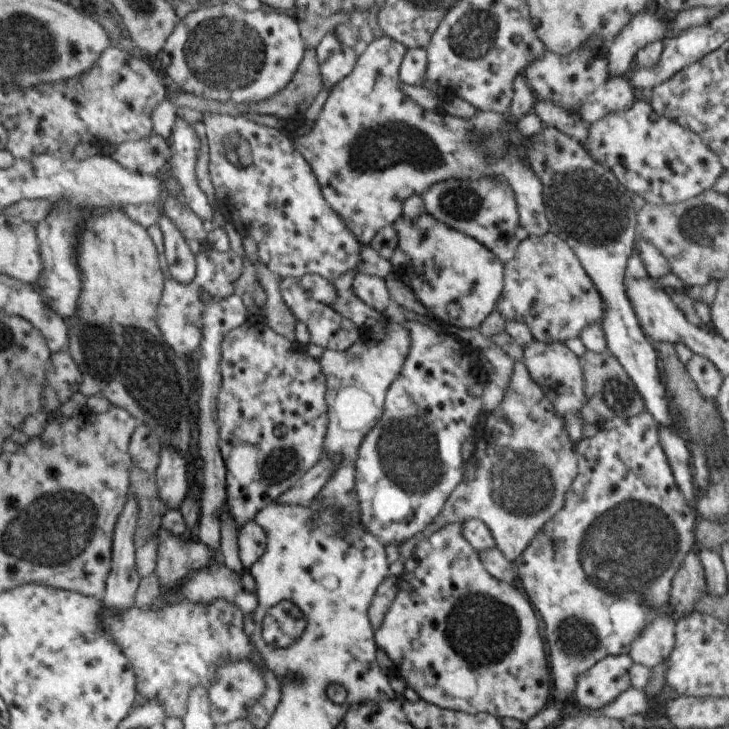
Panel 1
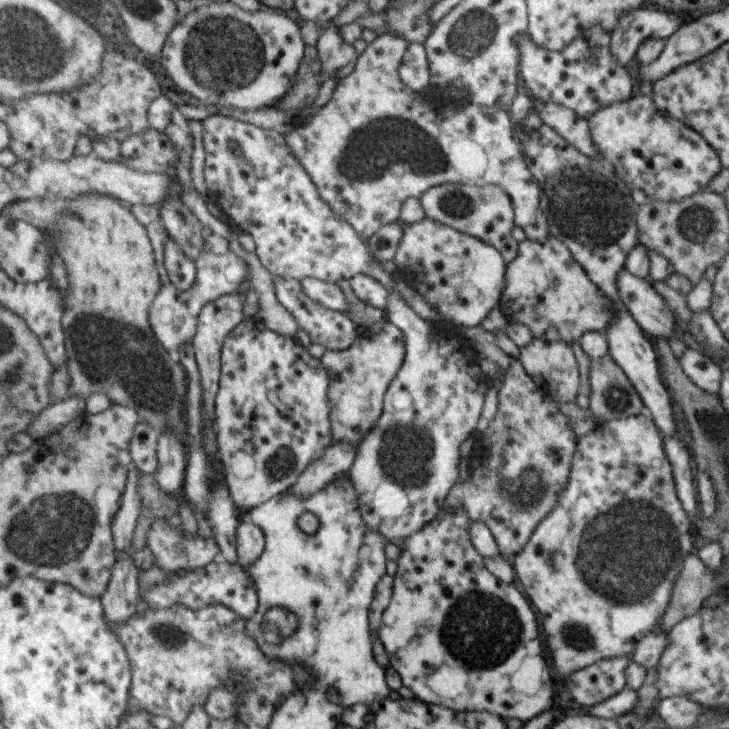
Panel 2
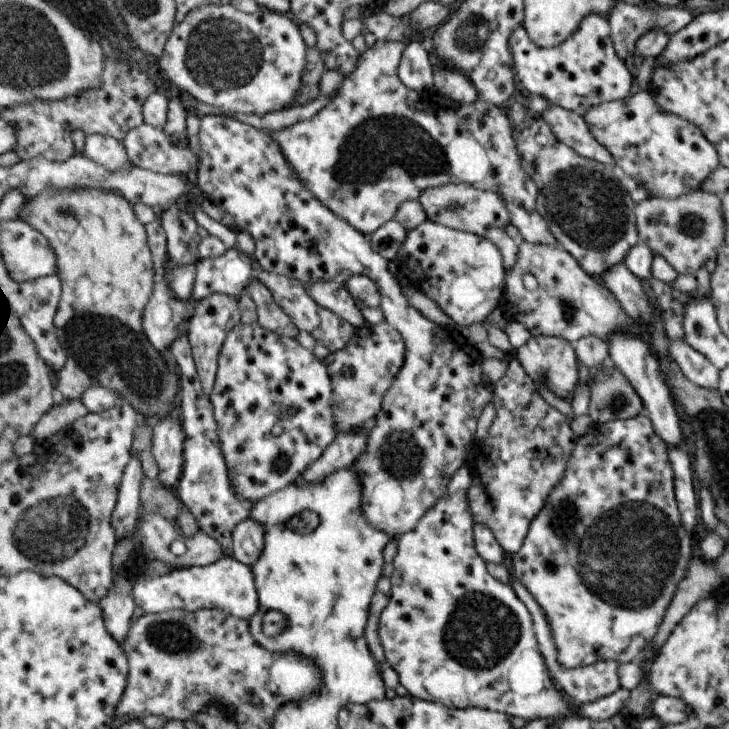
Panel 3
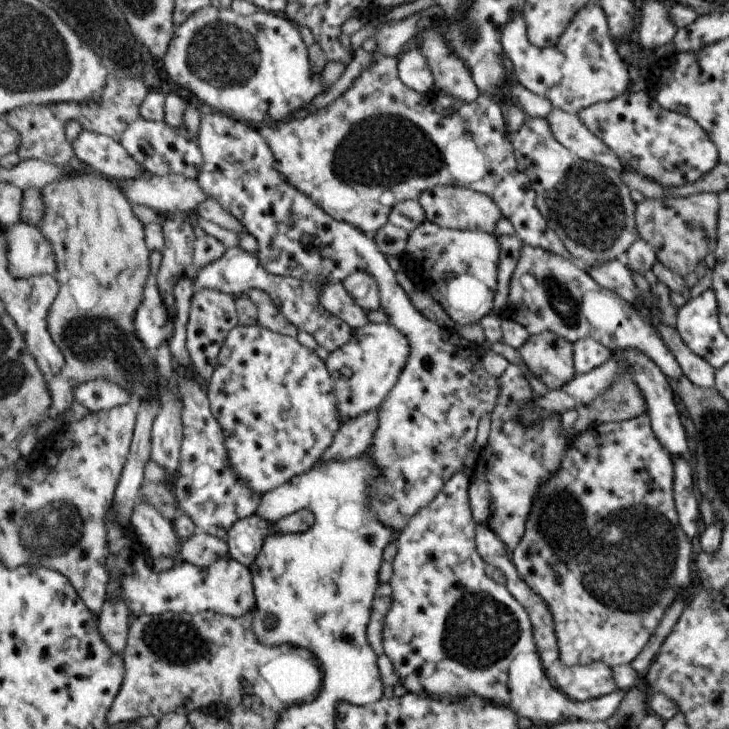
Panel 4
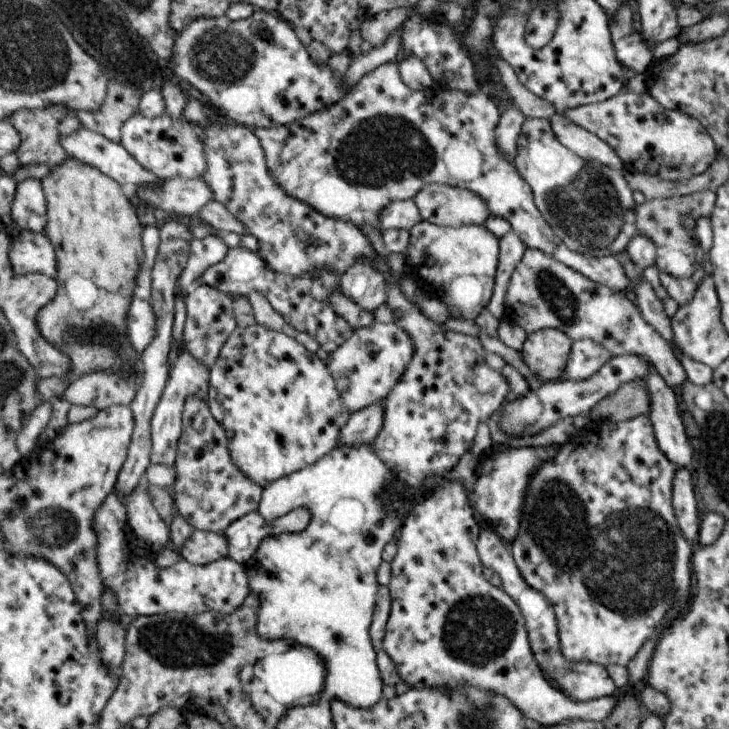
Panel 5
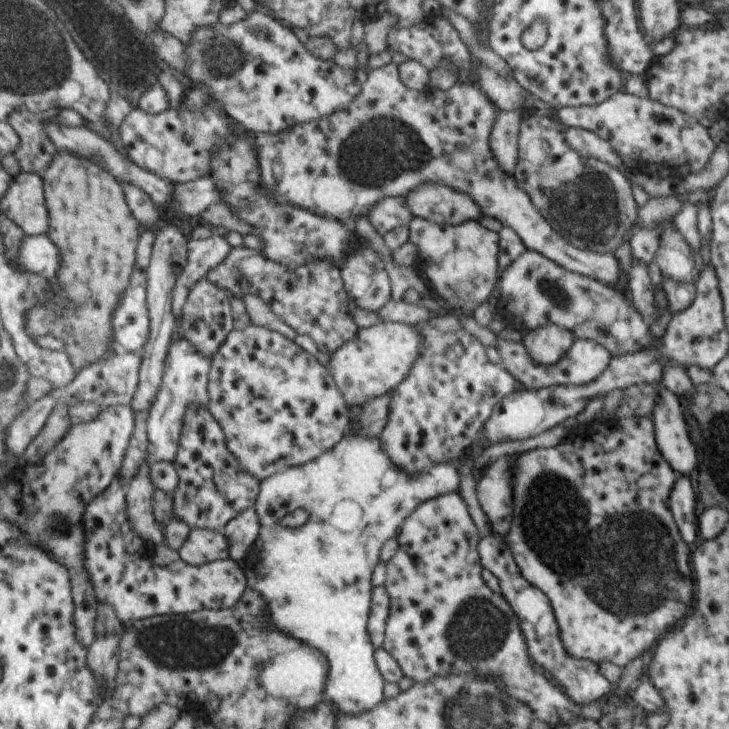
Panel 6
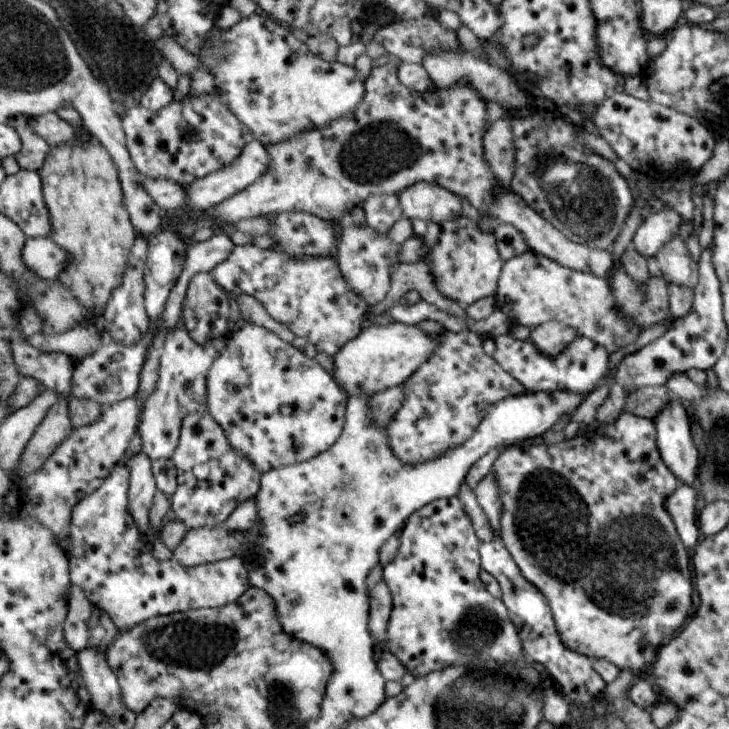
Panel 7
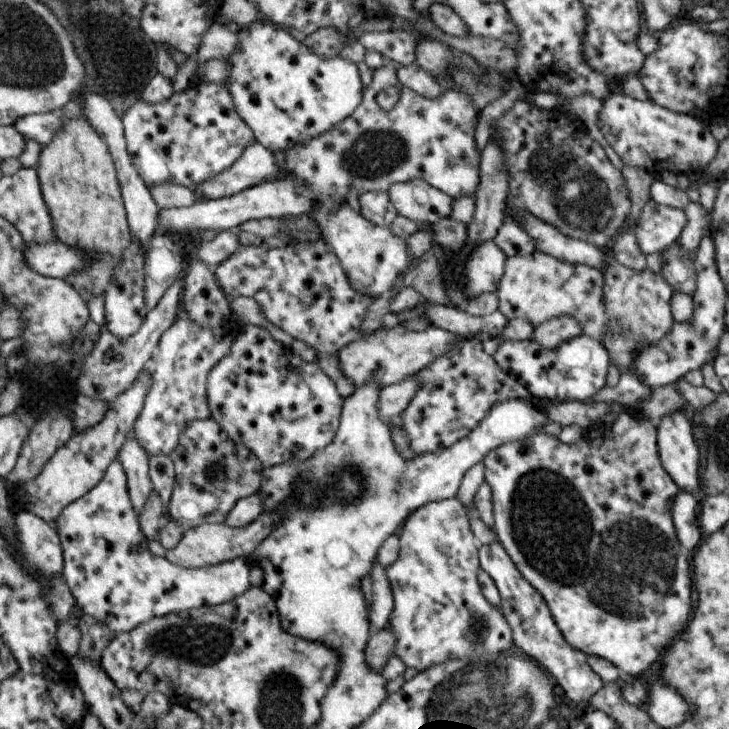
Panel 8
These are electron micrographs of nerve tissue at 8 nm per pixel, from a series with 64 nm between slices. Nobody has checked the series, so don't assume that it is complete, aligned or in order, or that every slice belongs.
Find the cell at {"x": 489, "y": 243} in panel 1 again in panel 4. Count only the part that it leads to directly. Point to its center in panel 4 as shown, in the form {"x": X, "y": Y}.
{"x": 458, "y": 208}

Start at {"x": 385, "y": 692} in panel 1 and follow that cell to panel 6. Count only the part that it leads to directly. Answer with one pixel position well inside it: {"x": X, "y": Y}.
{"x": 318, "y": 579}

